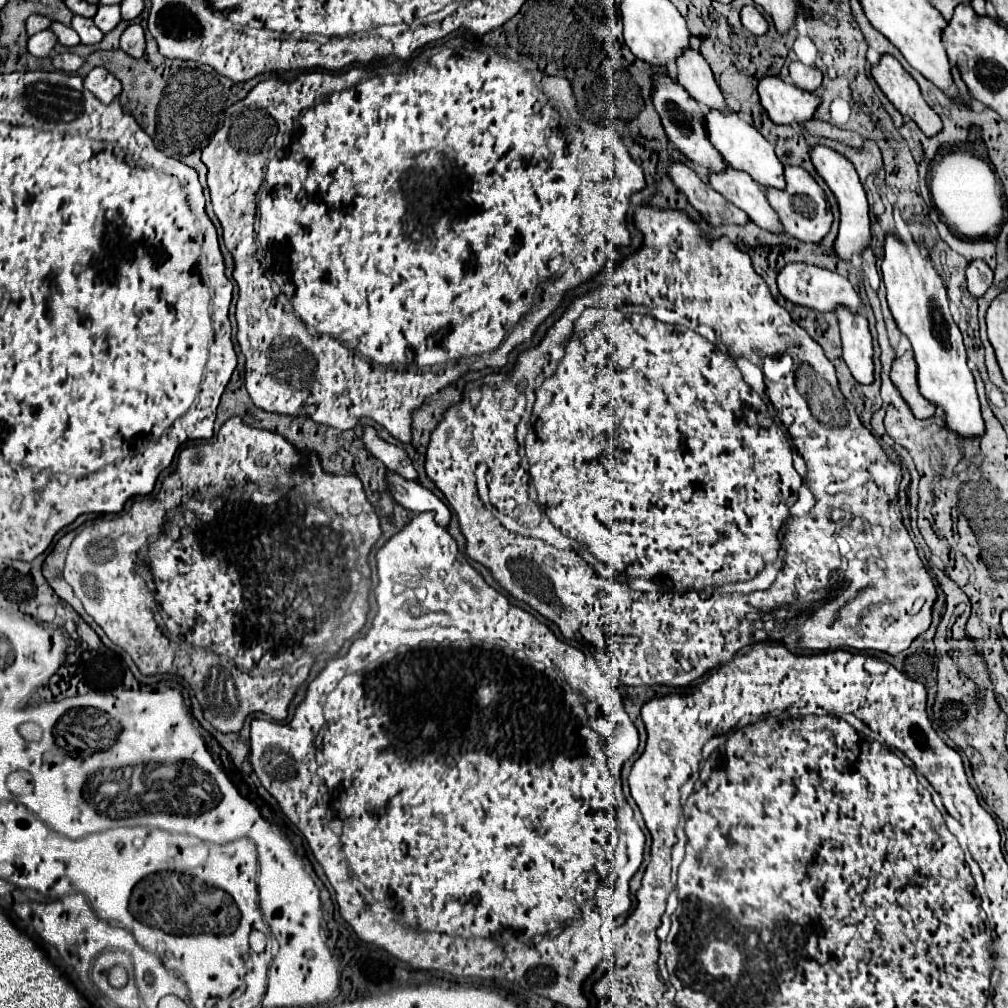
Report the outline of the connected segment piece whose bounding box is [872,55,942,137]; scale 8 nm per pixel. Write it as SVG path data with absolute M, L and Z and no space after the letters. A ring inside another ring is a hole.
M882 55L880 65L872 67L872 77L876 79L888 101L902 115L910 117L924 135L934 137L942 131L942 121L924 101L918 83L892 55Z

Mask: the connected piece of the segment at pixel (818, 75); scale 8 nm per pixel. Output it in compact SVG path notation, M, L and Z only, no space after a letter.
M800 61L790 63L792 83L804 91L816 91L822 85L822 71L816 67L802 65Z

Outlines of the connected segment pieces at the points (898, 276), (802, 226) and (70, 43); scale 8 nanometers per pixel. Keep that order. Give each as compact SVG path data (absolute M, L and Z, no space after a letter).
M886 233L884 239L884 259L882 259L882 281L886 285L888 291L888 305L890 311L898 323L898 329L902 333L906 333L906 337L912 343L914 349L914 357L918 363L918 385L920 385L920 393L936 403L940 409L944 409L946 415L946 427L950 431L956 431L956 435L960 437L980 437L984 435L984 419L980 415L980 401L976 395L976 385L974 385L974 377L966 365L966 347L962 343L962 333L958 329L958 325L952 319L952 313L948 309L948 297L946 297L946 287L942 277L936 273L928 253L922 249L920 243L912 241L912 243L904 243L898 235L894 233Z
M786 167L784 175L788 181L788 187L784 191L764 191L768 201L772 203L772 209L780 215L780 221L784 223L784 231L790 237L800 239L800 241L808 241L808 243L822 241L828 235L834 221L822 187L802 167Z
M52 23L52 29L56 31L58 43L62 43L64 47L74 47L74 45L80 43L80 37L78 37L78 33L72 27L66 27L62 23Z

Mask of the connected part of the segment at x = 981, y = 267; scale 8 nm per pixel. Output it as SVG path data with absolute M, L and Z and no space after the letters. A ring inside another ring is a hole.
M980 259L970 261L966 269L966 281L968 281L968 291L974 297L982 297L992 285L992 269Z

